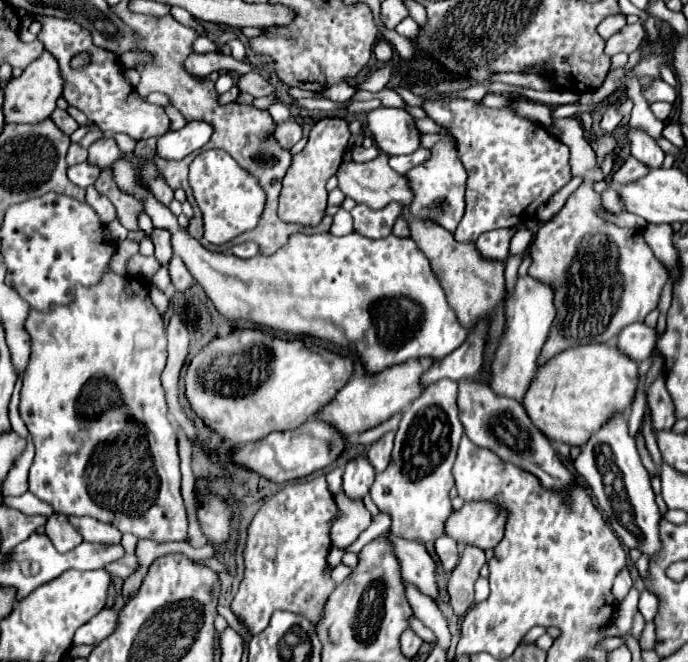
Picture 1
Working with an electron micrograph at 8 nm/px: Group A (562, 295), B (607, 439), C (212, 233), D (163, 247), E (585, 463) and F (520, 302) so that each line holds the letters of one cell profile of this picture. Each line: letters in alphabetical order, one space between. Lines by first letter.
A
B E
C
D
F

